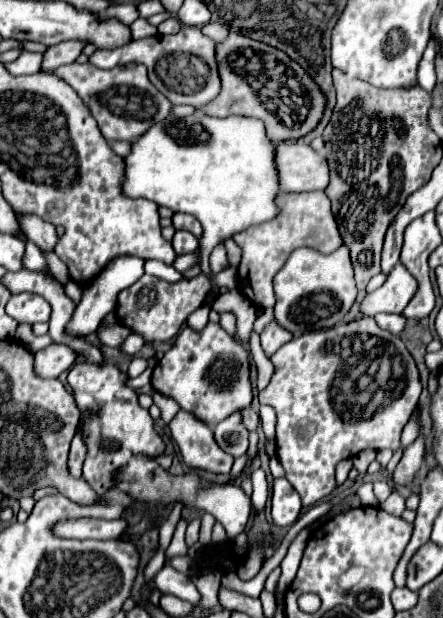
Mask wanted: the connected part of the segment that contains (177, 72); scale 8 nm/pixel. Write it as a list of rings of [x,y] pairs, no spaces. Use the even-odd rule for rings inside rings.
[[[182,26],[178,34],[172,36],[150,36],[142,40],[132,40],[114,50],[98,50],[90,56],[90,62],[98,68],[114,68],[130,62],[144,64],[148,68],[148,78],[152,84],[172,100],[172,104],[202,106],[208,104],[220,92],[220,78],[214,60],[216,42],[206,38],[200,28]]]

